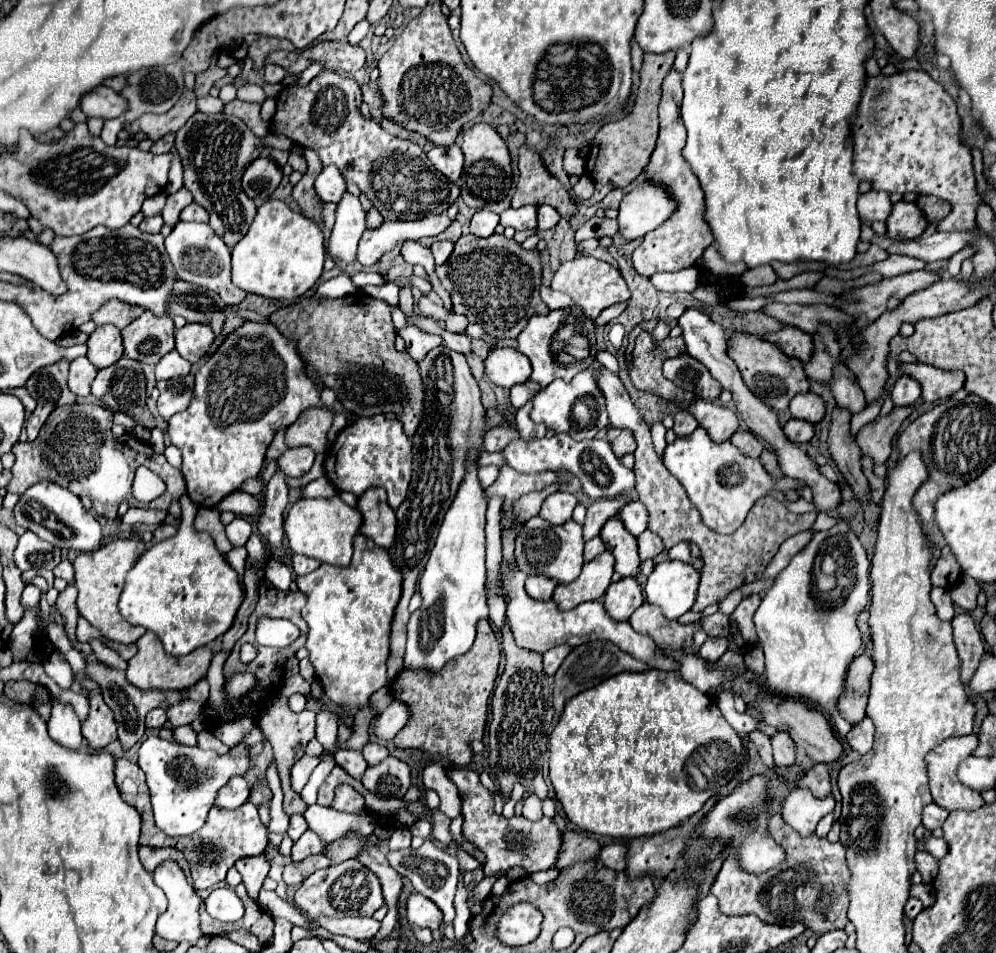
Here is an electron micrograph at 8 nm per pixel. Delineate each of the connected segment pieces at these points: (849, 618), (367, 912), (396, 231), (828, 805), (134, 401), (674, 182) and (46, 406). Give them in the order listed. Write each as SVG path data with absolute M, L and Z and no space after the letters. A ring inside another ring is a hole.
M839 518L839 522L825 532L817 532L813 540L791 558L787 568L775 578L771 590L763 596L761 606L755 612L755 628L763 644L765 652L765 682L767 688L783 698L801 698L815 706L821 706L833 726L835 732L843 738L851 724L841 716L837 704L839 698L847 692L847 670L851 660L855 658L857 650L861 648L861 632L857 628L857 616L869 604L869 560L867 554L851 530L851 526ZM843 534L849 542L849 552L855 562L855 576L857 584L845 598L845 602L831 612L825 612L817 606L811 596L811 568L813 568L813 542L827 542L829 536Z
M347 860L347 862L333 864L329 868L313 872L295 892L293 902L301 910L301 914L315 926L317 918L321 916L327 916L327 918L373 916L373 912L385 904L385 898L381 892L379 878L357 860Z
M445 212L415 220L415 222L385 220L381 226L363 232L359 240L359 262L363 266L373 266L385 252L393 250L397 244L417 242L425 236L437 236L449 224L451 220L447 218Z
M797 788L791 790L791 794L783 800L781 814L787 820L787 824L797 830L801 836L809 836L815 832L817 822L833 812L835 798L815 798L807 788Z
M123 356L113 366L97 372L91 394L109 410L119 410L133 420L139 420L145 408L145 376L139 362Z
M671 70L663 82L663 98L659 104L661 128L659 128L657 146L645 168L645 182L659 184L659 188L665 188L669 196L675 200L677 210L655 232L645 234L641 246L633 252L633 268L645 278L657 272L675 272L689 268L703 254L703 250L713 244L713 236L703 220L703 190L699 186L697 176L691 172L689 164L681 156L681 148L685 144L685 128L679 118L681 100L683 100L681 74Z
M61 360L59 364L41 368L39 372L35 372L35 376L27 380L25 386L37 402L37 408L29 416L25 426L31 442L37 438L41 426L45 424L47 416L55 410L55 406L67 406L77 402L77 396L67 388L67 372L69 372L69 362Z

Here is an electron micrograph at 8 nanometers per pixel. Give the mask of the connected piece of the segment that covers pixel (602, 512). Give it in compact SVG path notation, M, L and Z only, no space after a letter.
M617 498L617 500L599 500L599 502L593 502L589 508L587 508L587 520L583 524L583 540L591 540L595 536L599 536L603 524L615 516L619 504L627 504L629 500L627 498Z

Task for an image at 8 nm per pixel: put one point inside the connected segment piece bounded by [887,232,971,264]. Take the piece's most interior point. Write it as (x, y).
(939, 246)

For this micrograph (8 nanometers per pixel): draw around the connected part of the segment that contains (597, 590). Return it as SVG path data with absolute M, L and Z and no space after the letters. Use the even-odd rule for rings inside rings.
M603 552L591 562L583 564L583 572L571 584L559 584L553 594L553 602L559 610L567 612L583 602L601 600L613 576L613 556L611 552Z

